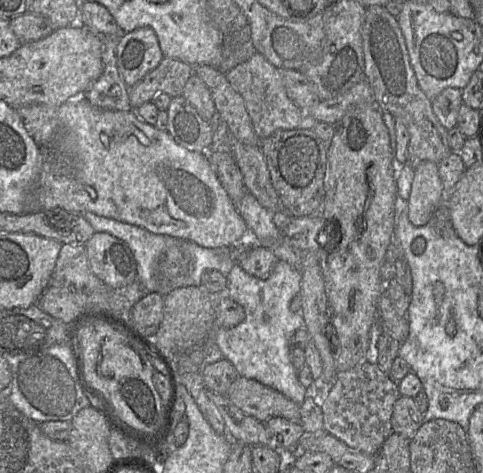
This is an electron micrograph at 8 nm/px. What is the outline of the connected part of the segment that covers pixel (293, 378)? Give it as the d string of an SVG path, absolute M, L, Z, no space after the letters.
M281 259L266 279L250 275L235 263L227 275L226 295L243 307L245 318L232 328L216 332L216 345L223 358L236 368L239 377L254 379L298 405L307 397L307 389L300 383L298 371L292 363L292 337L305 326L305 321L301 313L291 311L290 304L300 292L301 278L299 266Z

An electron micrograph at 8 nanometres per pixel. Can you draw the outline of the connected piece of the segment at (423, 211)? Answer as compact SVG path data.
M422 161L414 169L408 198L408 218L414 226L425 226L436 208L445 203L446 193L439 177L438 164Z

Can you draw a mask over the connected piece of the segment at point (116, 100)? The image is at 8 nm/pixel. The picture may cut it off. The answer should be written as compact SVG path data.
M100 35L102 40L102 63L103 72L101 76L83 93L83 97L94 107L109 110L109 111L130 111L133 110L129 98L128 87L122 80L117 67L116 67L116 55L115 55L115 41L112 38Z

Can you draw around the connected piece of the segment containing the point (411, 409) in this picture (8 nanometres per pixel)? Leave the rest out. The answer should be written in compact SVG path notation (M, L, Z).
M400 396L394 405L392 414L393 432L411 439L424 422L423 414L417 407L414 398Z

